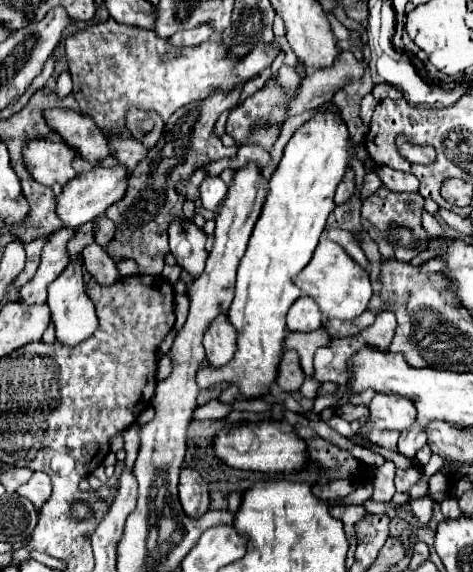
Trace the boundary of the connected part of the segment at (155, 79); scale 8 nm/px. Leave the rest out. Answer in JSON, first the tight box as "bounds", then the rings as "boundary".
{"bounds":[64,17,280,133],"boundary":[[[112,17],[74,35],[66,35],[64,47],[74,81],[72,95],[76,97],[80,111],[92,117],[106,133],[126,129],[126,111],[130,107],[156,111],[166,121],[176,109],[190,101],[204,99],[214,89],[232,89],[236,83],[260,75],[280,53],[280,47],[274,43],[258,43],[244,59],[230,59],[226,47],[218,41],[206,41],[194,47],[174,47],[154,31],[120,25]]]}

